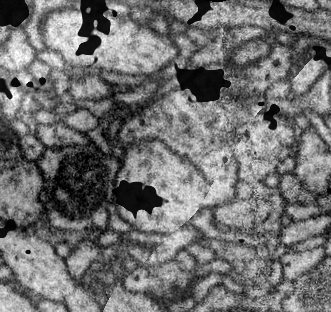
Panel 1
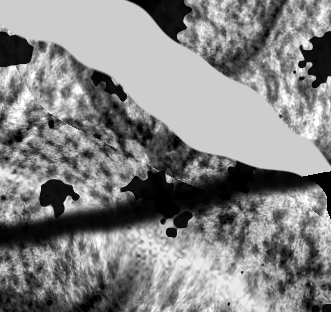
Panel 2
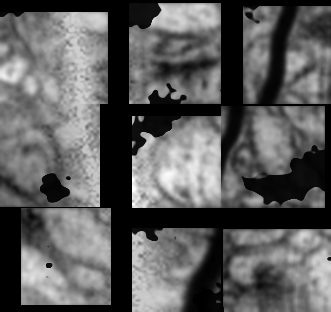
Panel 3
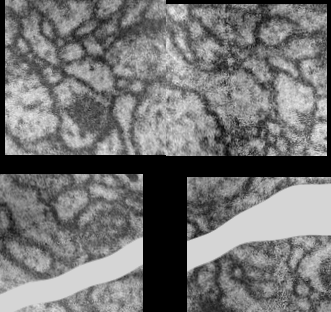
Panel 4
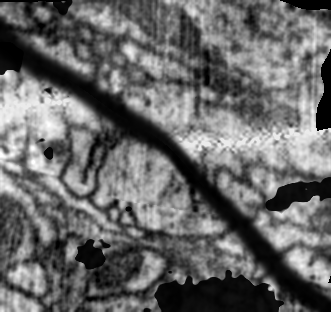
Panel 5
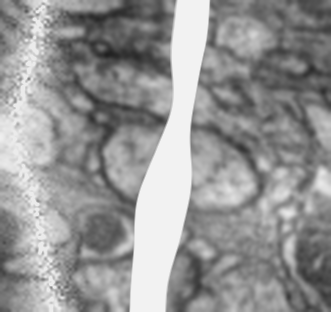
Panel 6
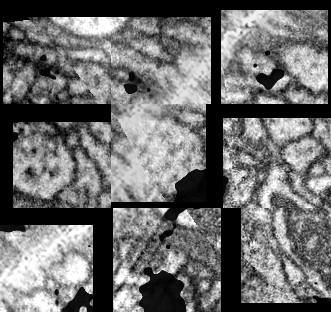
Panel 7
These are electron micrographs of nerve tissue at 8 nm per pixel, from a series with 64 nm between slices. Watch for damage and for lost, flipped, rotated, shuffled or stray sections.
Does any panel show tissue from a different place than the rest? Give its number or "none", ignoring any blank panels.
2

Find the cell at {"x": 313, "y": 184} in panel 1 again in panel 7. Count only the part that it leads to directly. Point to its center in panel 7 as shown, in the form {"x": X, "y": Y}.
{"x": 284, "y": 123}

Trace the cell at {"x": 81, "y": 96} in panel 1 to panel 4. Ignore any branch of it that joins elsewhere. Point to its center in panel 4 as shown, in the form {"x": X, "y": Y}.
{"x": 68, "y": 16}

